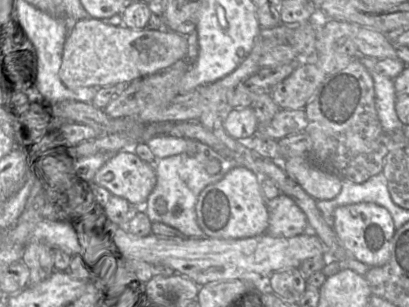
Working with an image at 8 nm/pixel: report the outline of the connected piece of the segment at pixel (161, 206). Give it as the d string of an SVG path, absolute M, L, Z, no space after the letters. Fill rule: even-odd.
M157 135L150 138L146 143L157 160L155 164L157 183L143 205L143 209L151 222L165 223L179 230L187 238L206 237L197 222L196 203L198 196L207 185L220 181L229 170L237 166L237 163L198 140ZM195 145L197 145L196 153L192 152ZM210 159L217 159L220 162L220 171L217 174L210 175L206 171L206 164ZM175 206L181 208L179 215L174 214Z

